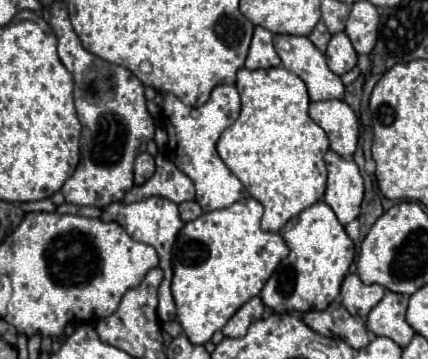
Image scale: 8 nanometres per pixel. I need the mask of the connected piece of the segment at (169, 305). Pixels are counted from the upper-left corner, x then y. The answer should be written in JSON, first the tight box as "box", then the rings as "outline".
{"box":[102,197,182,321],"outline":[[[148,197],[146,201],[138,201],[138,203],[130,203],[130,205],[122,205],[122,203],[112,203],[108,207],[104,207],[102,213],[104,221],[116,221],[120,223],[126,233],[140,243],[152,245],[160,257],[160,269],[164,271],[164,281],[158,289],[158,297],[160,297],[160,305],[158,305],[158,317],[162,321],[172,321],[176,317],[176,305],[170,293],[170,283],[172,283],[172,265],[170,265],[170,255],[172,255],[172,245],[176,241],[178,231],[182,229],[182,219],[178,215],[178,205],[172,203],[170,199],[164,197]]]}

